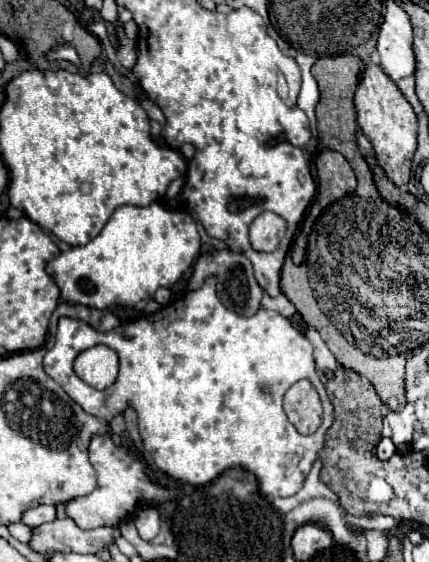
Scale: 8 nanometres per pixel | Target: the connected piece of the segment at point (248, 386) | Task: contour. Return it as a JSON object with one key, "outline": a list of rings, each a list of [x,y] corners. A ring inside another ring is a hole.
{"outline":[[[209,276],[201,288],[187,292],[181,302],[171,302],[155,314],[125,322],[109,332],[95,330],[83,320],[63,316],[59,318],[55,346],[45,354],[43,368],[87,414],[99,418],[103,424],[111,424],[115,416],[123,414],[131,406],[139,416],[139,432],[145,452],[161,474],[181,484],[205,486],[229,468],[243,468],[255,474],[263,494],[293,496],[303,486],[319,450],[325,444],[326,432],[333,424],[333,406],[317,376],[313,346],[285,316],[273,310],[259,308],[253,316],[241,316],[229,310],[217,296],[215,286],[217,278]],[[95,344],[107,344],[119,356],[119,376],[103,392],[85,384],[71,370],[71,360],[81,350]],[[301,378],[309,378],[321,396],[324,410],[323,424],[311,436],[299,434],[283,410],[283,394]]]}

